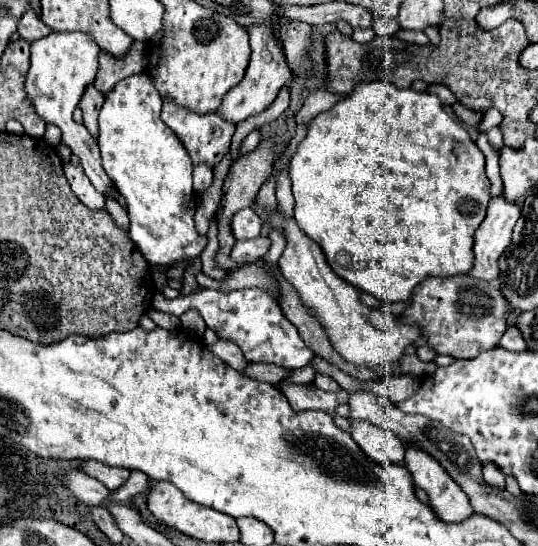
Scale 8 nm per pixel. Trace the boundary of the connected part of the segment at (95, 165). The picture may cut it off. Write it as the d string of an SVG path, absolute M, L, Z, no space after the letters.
M53 31L43 39L37 39L31 43L31 67L27 73L25 81L25 91L29 99L33 101L35 111L47 121L57 125L63 131L63 143L81 159L81 165L91 179L93 187L103 193L109 199L115 199L113 195L113 181L109 181L109 175L101 167L101 157L99 157L99 147L95 141L89 141L89 131L85 125L75 123L71 119L73 109L79 105L81 95L85 93L87 85L95 81L97 75L97 57L99 57L99 47L95 41L81 31Z

